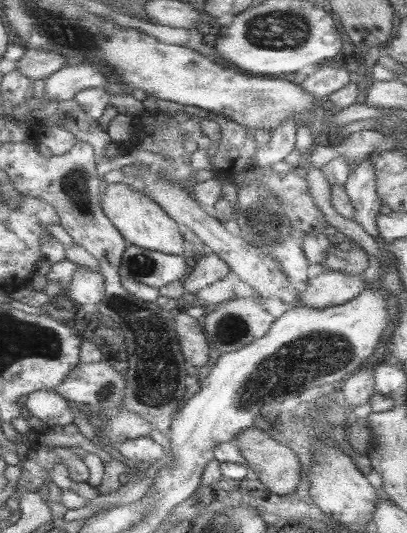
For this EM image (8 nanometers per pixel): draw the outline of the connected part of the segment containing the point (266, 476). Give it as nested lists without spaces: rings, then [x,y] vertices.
[[[255,426],[249,430],[243,430],[237,440],[239,440],[239,448],[243,452],[245,464],[249,466],[251,472],[255,472],[259,476],[259,482],[263,486],[267,486],[267,490],[271,494],[287,498],[289,494],[295,494],[299,490],[299,484],[305,480],[303,468],[301,468],[301,460],[297,458],[297,454],[289,446],[283,446],[267,430],[259,430]]]

